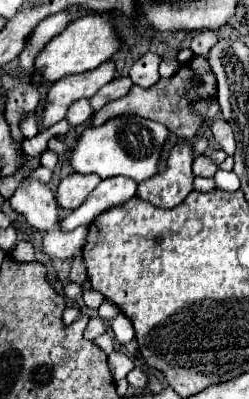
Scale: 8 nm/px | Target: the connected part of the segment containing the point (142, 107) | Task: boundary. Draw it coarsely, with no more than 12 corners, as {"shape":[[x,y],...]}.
{"shape":[[201,56],[151,88],[133,86],[93,114],[165,124],[181,140],[203,126],[189,104],[215,98],[217,84]]}

